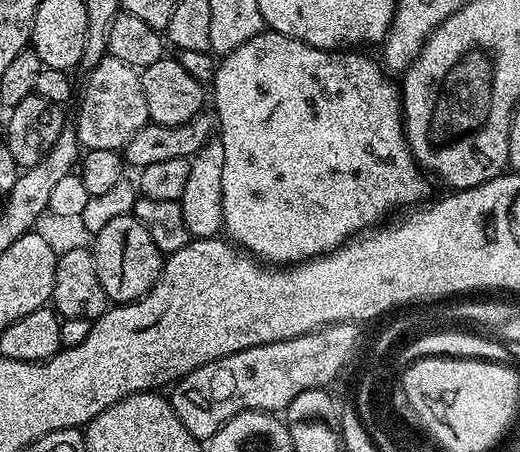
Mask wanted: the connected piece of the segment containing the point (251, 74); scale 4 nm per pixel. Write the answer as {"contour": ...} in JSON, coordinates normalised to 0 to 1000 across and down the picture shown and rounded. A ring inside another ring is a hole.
{"contour":[[[506,66],[477,84],[477,93],[454,102],[454,111],[433,117],[417,135],[408,179],[408,197],[412,195],[408,248],[415,259],[417,299],[431,323],[427,502],[433,520],[456,546],[521,588],[579,584],[583,575],[602,575],[608,566],[644,558],[667,531],[733,498],[758,458],[779,462],[783,456],[810,454],[827,425],[829,400],[821,383],[796,356],[796,343],[788,336],[781,312],[781,296],[773,290],[773,223],[760,179],[758,186],[750,179],[756,175],[721,126],[719,135],[715,126],[694,124],[692,117],[688,111],[610,106],[560,80]]]}

